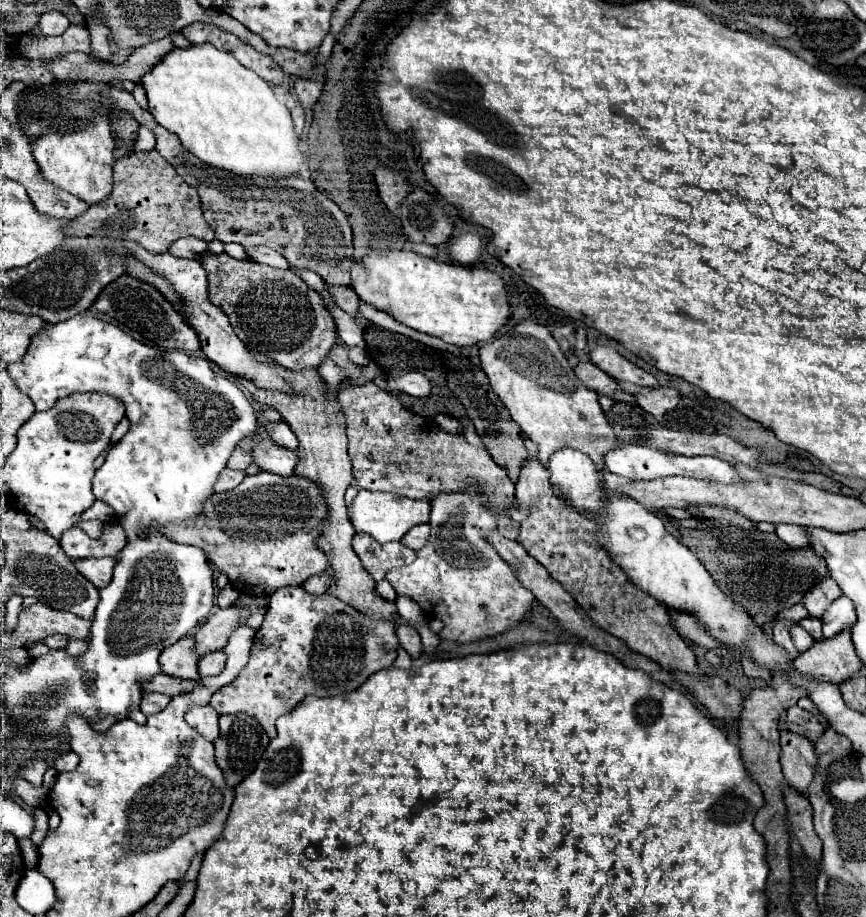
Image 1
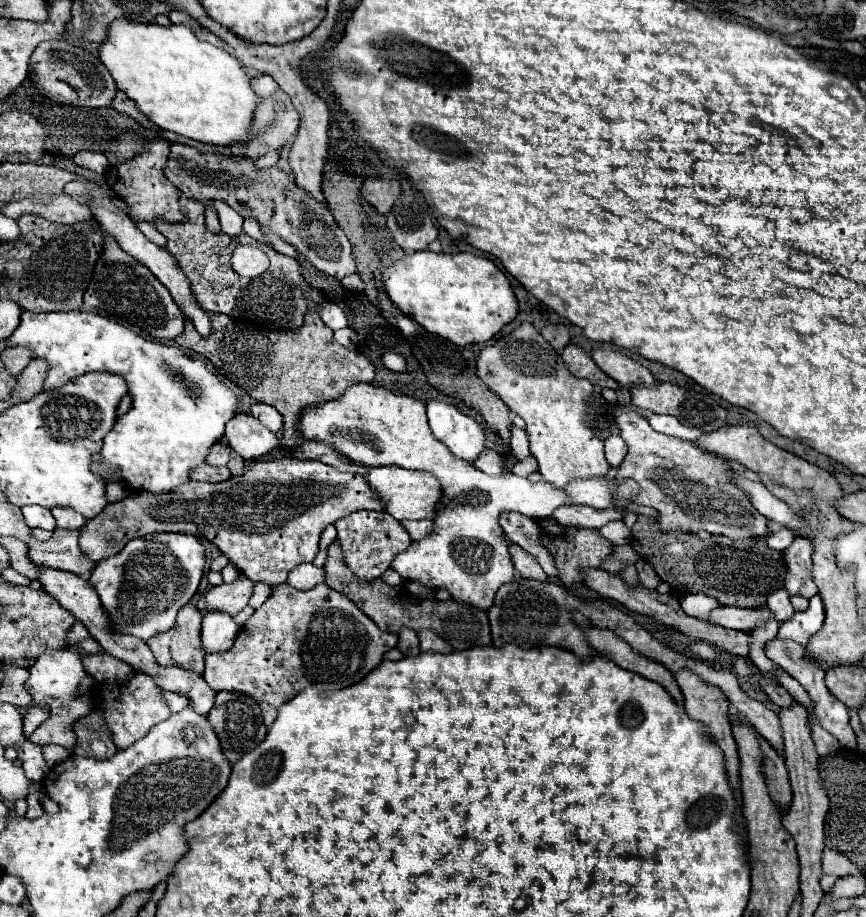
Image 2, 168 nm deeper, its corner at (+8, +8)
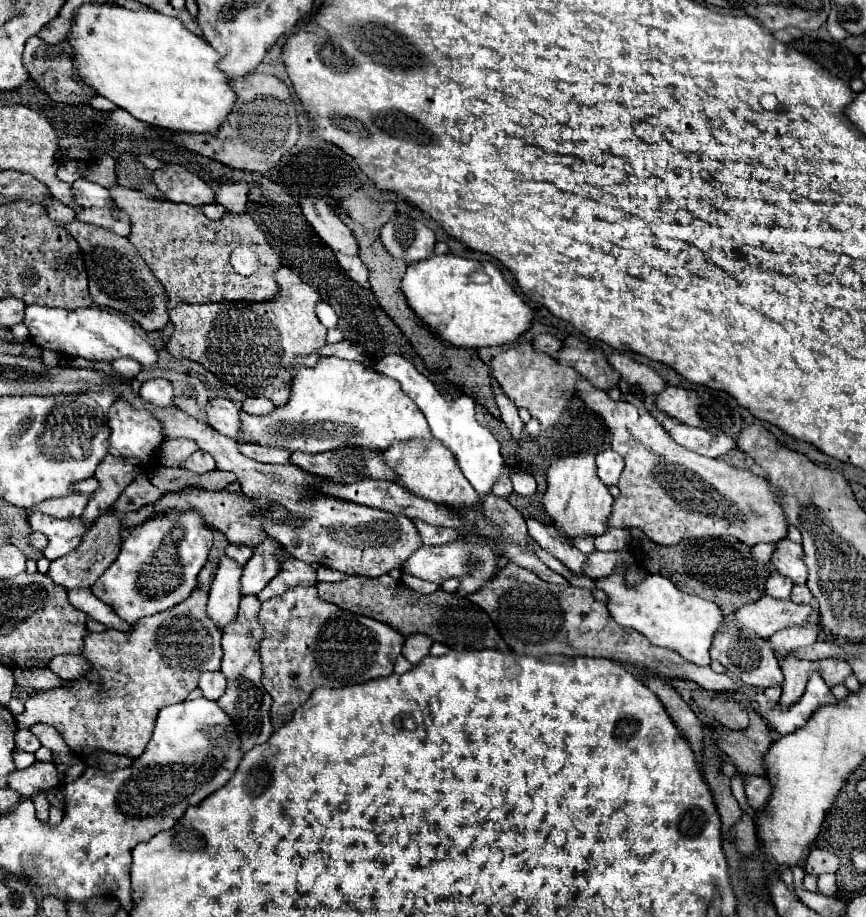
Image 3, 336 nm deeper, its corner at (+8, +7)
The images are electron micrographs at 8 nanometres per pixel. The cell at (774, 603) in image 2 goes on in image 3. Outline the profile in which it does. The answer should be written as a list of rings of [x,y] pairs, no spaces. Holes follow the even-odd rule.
[[[773,573],[769,575],[769,581],[765,583],[765,591],[769,597],[775,597],[775,599],[789,599],[791,595],[791,589],[793,589],[793,583],[787,579],[787,577],[781,577],[779,573]]]

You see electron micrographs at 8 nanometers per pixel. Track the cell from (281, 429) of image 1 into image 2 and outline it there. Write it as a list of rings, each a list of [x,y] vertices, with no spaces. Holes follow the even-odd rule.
[[[257,402],[257,404],[251,406],[249,414],[255,416],[263,426],[267,426],[267,428],[273,430],[273,432],[279,432],[279,430],[283,428],[283,418],[281,418],[281,414],[279,414],[273,406],[269,406],[269,404]]]

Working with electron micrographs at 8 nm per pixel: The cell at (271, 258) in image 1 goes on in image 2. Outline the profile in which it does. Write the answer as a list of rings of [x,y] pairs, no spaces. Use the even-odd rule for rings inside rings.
[[[211,200],[211,204],[219,212],[221,230],[225,234],[229,234],[229,236],[241,234],[241,230],[243,230],[243,218],[233,208],[229,208],[229,204],[225,204],[223,200]]]

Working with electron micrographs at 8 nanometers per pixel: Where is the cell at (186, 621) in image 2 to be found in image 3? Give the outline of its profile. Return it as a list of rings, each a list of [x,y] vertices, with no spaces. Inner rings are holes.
[[[195,589],[185,601],[181,601],[173,609],[153,617],[145,617],[145,621],[139,621],[139,625],[135,625],[133,633],[129,635],[115,629],[87,635],[83,657],[91,661],[91,671],[85,677],[73,681],[71,687],[59,687],[31,695],[25,701],[25,711],[15,717],[17,727],[29,729],[35,723],[53,725],[61,733],[65,743],[81,757],[91,755],[99,749],[121,753],[131,759],[139,757],[149,743],[157,713],[163,707],[181,703],[185,695],[197,687],[199,673],[219,671],[221,631],[205,617],[205,603],[207,593]]]

